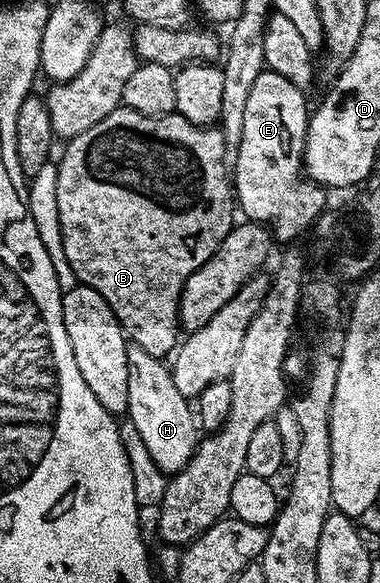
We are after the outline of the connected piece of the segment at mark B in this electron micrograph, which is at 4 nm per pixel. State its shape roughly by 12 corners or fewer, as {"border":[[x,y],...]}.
{"border":[[120,106],[65,145],[74,279],[180,343],[236,223],[221,127]]}

